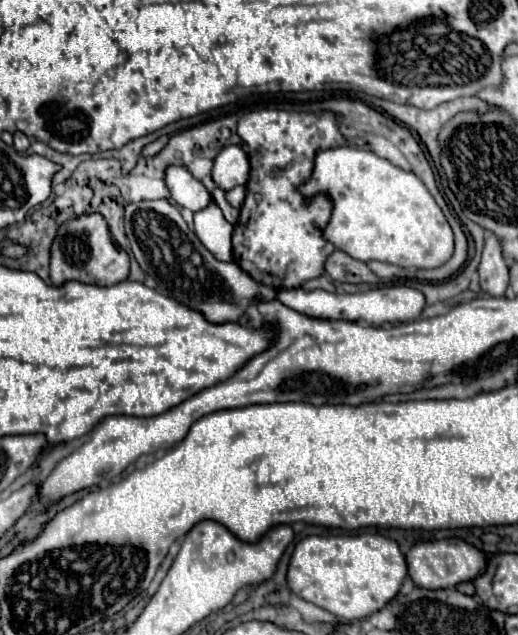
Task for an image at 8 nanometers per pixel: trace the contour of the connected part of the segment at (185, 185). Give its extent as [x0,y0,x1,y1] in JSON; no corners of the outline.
[166,166,214,212]

